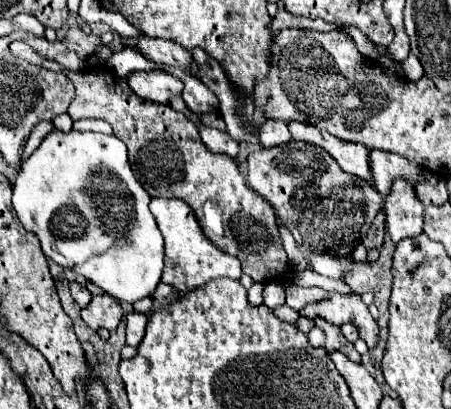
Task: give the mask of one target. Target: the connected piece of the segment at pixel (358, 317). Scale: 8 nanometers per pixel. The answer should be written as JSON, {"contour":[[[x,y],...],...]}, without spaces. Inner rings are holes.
{"contour":[[[331,294],[329,300],[309,304],[299,310],[299,316],[305,318],[323,318],[335,326],[341,326],[345,322],[351,322],[359,330],[359,338],[367,342],[369,348],[375,348],[379,342],[379,326],[369,314],[369,308],[361,302],[359,294],[351,296],[341,296],[341,294]]]}

